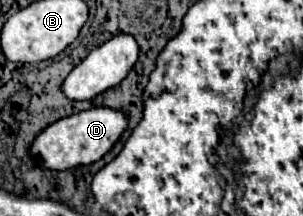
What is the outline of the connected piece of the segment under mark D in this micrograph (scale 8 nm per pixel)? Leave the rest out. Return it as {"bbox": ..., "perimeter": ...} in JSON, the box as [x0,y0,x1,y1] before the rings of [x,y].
{"bbox":[30,106,128,170],"perimeter":[[[98,106],[92,110],[84,110],[78,114],[72,114],[68,118],[62,118],[54,124],[50,124],[32,144],[30,154],[44,164],[48,170],[68,170],[76,166],[86,166],[92,162],[98,162],[106,152],[112,150],[112,146],[120,140],[122,132],[128,126],[126,112]]]}

